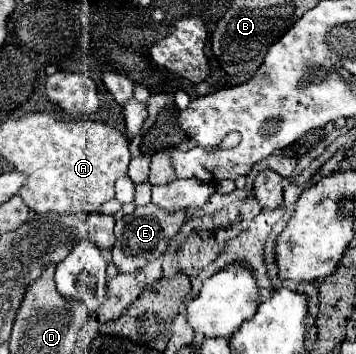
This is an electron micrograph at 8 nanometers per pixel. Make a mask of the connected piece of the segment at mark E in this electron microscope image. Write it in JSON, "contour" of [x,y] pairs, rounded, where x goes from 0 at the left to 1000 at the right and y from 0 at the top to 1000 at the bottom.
{"contour":[[[404,579],[388,585],[371,607],[348,607],[343,619],[326,624],[326,692],[315,698],[315,743],[331,754],[343,771],[371,771],[393,754],[404,754],[416,737],[444,732],[472,692],[472,675],[483,675],[506,641],[522,630],[528,602],[500,596],[500,602],[461,602],[444,579]]]}

